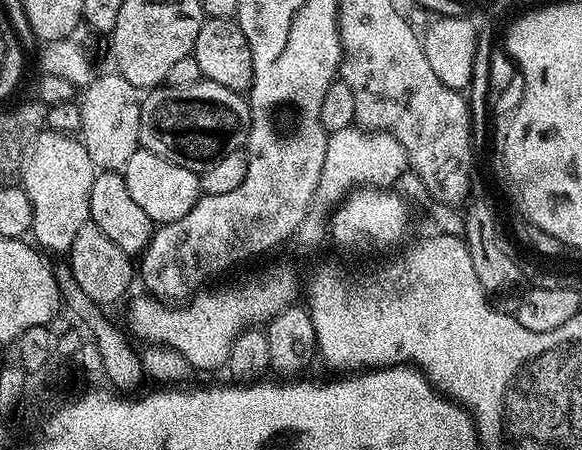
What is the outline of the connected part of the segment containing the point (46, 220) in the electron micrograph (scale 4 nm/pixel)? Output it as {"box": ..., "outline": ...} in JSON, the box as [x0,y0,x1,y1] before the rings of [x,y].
{"box":[20,130,96,253],"outline":[[[43,130],[31,144],[29,153],[26,157],[25,165],[22,169],[20,186],[28,194],[34,210],[34,227],[32,236],[39,245],[44,244],[54,252],[69,253],[72,246],[72,238],[76,238],[80,226],[84,226],[90,219],[90,207],[88,198],[92,194],[92,182],[96,175],[96,169],[89,157],[88,150],[77,135],[53,130]]]}

